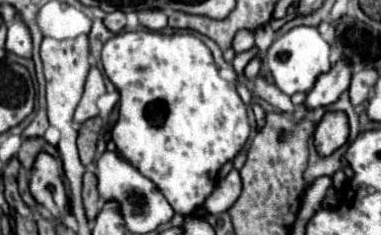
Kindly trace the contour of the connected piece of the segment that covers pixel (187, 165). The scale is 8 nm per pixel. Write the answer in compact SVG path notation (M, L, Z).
M150 30L120 32L104 44L102 66L104 74L120 92L120 118L112 128L118 154L156 184L174 212L182 216L194 214L214 190L222 164L234 160L250 134L246 104L238 96L236 86L226 82L219 73L208 46L197 34L187 31L172 34Z

